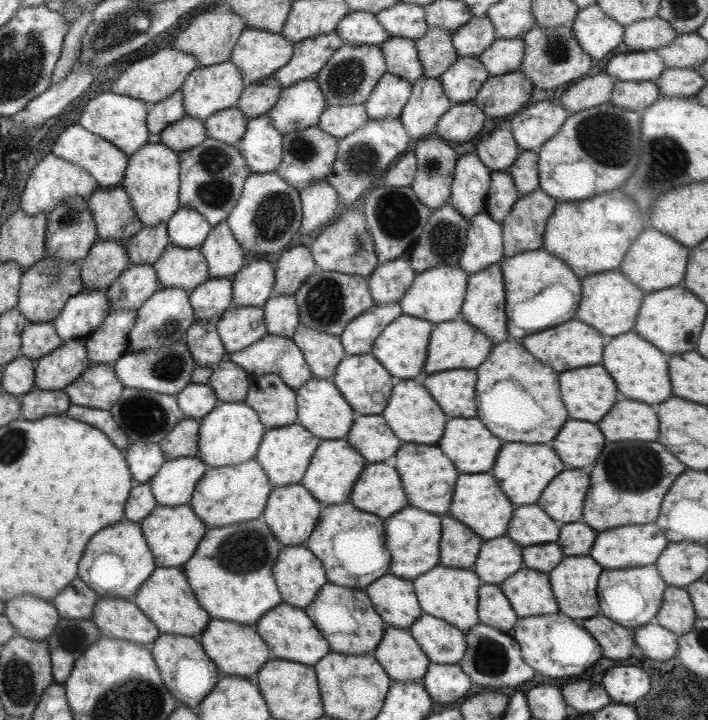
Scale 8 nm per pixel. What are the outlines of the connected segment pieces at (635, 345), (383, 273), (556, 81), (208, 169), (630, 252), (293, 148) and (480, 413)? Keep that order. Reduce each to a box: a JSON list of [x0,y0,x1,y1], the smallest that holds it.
[[600,330,671,404],[367,256,416,306],[519,22,594,90],[178,136,250,227],[617,227,689,294],[275,125,338,191],[474,339,567,444]]

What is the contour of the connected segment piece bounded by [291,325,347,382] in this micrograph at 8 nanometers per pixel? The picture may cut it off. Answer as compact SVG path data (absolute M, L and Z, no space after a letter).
M299 325L291 341L303 353L311 376L333 382L333 375L341 359L347 356L340 338Z

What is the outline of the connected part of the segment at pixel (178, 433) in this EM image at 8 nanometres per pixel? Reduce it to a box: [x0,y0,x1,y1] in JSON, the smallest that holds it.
[158,418,198,460]

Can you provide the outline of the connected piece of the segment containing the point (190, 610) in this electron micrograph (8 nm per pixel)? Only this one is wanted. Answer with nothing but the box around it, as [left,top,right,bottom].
[133,567,210,636]

